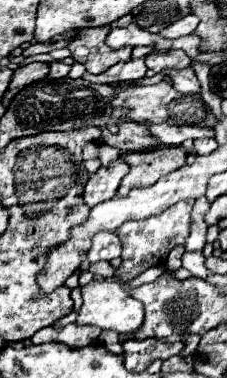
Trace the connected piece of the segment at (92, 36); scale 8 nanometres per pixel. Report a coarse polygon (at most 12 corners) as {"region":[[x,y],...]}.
{"region":[[112,26],[80,28],[68,44],[72,58],[90,74],[128,62],[132,48],[112,50]]}

